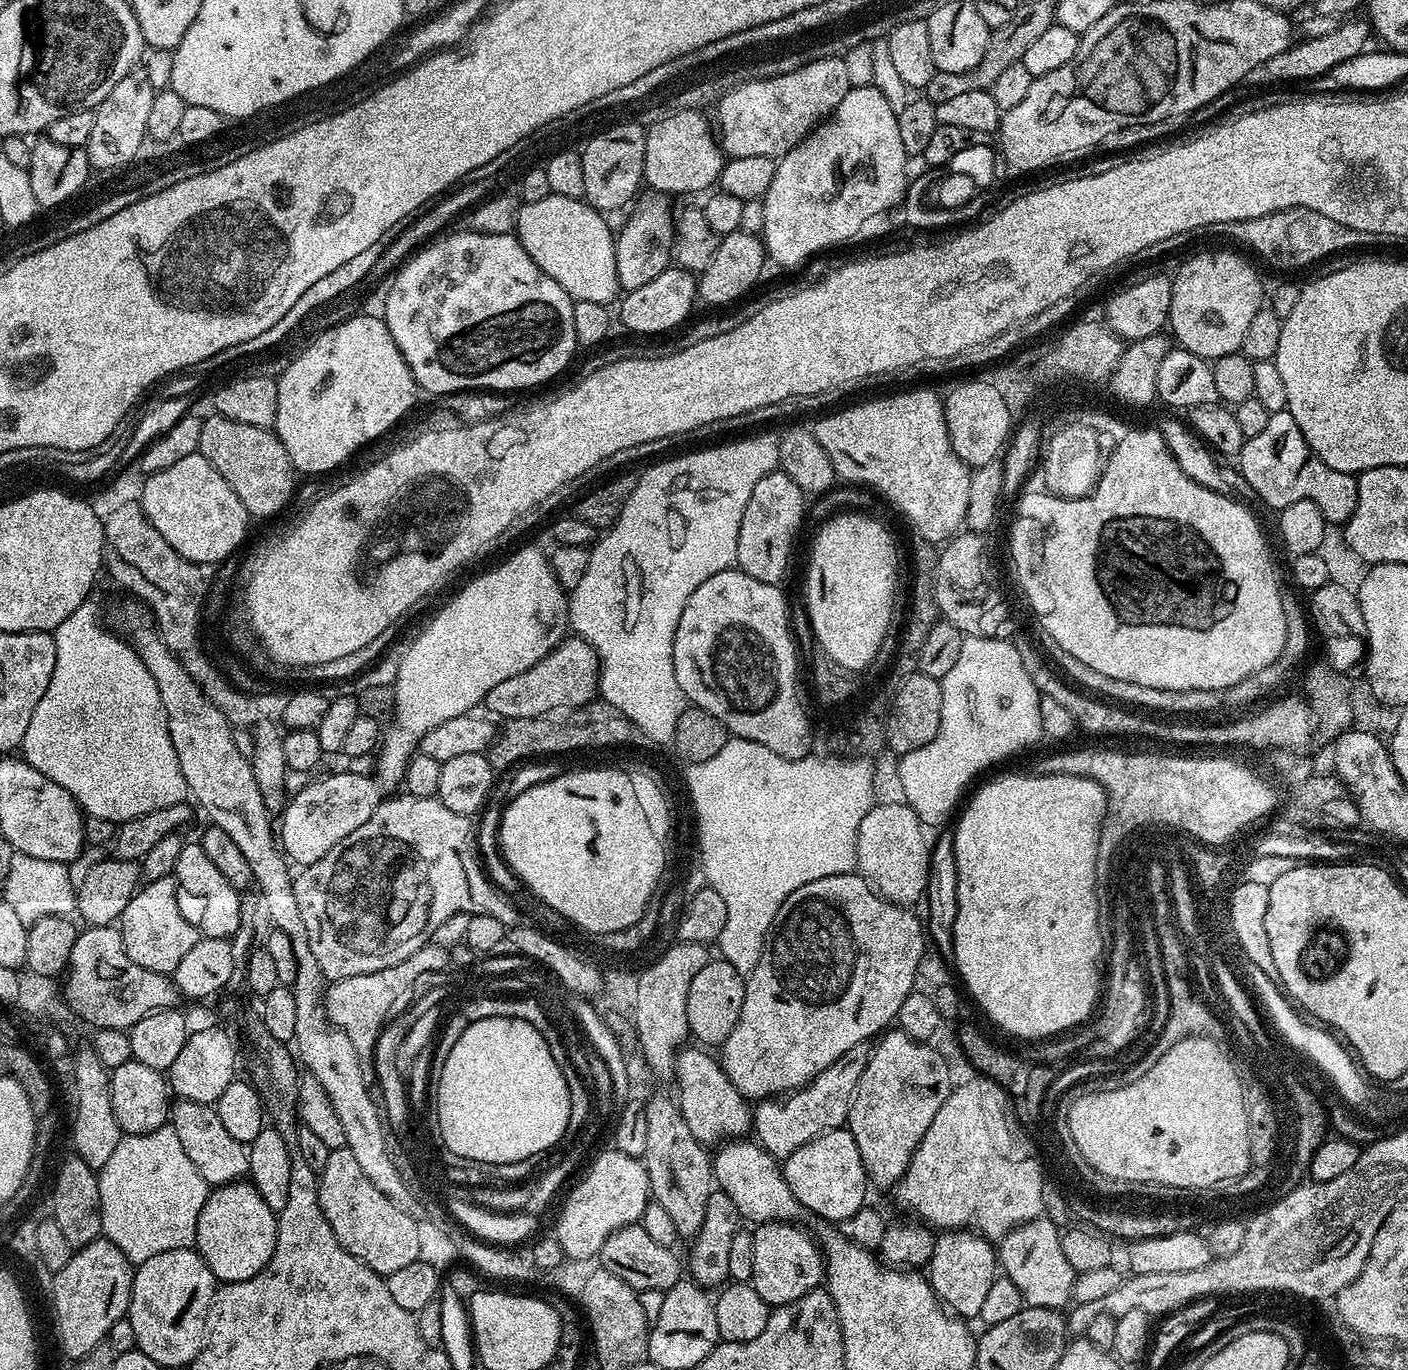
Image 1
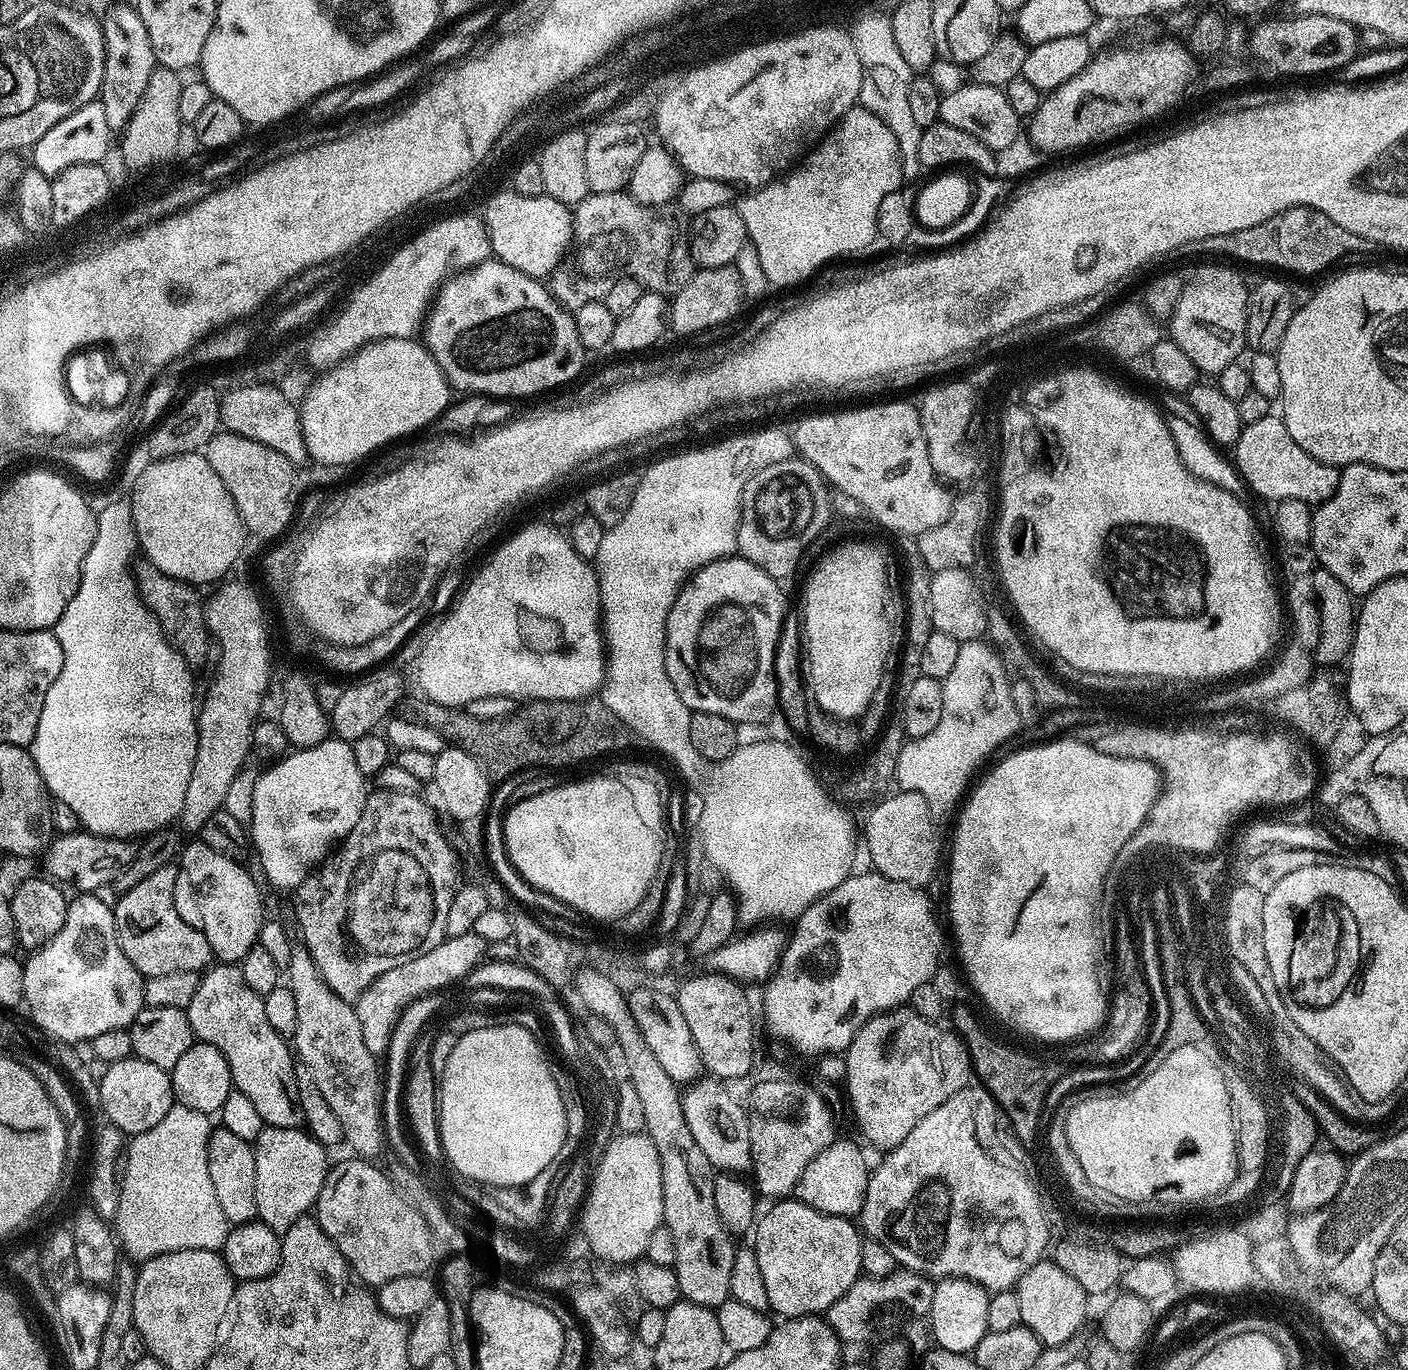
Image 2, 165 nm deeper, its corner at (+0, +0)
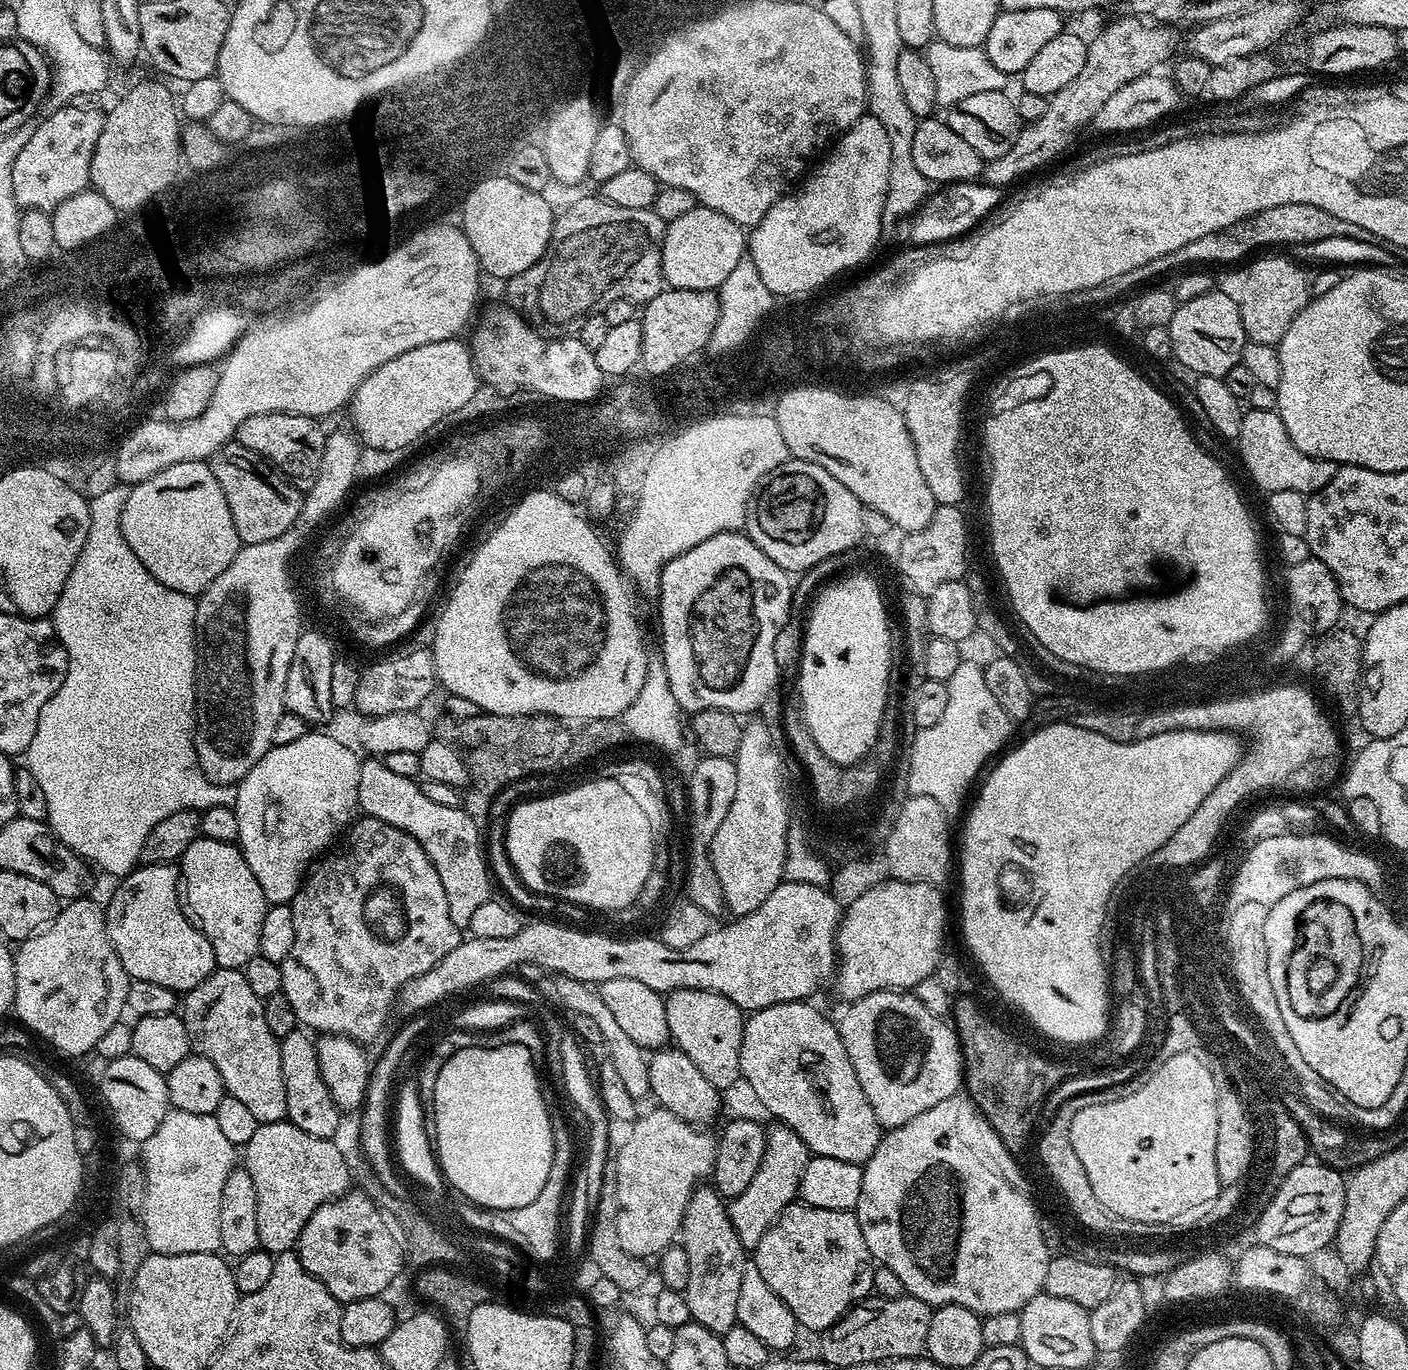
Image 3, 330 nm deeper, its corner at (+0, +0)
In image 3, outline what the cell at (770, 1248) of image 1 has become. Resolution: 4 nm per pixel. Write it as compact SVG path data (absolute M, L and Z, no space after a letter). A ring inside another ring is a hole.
M803 1202L789 1204L783 1214L769 1226L766 1234L762 1234L762 1238L754 1250L754 1263L758 1266L758 1274L762 1274L762 1278L766 1281L766 1286L770 1286L770 1290L774 1290L774 1294L778 1294L778 1298L782 1298L782 1302L786 1302L790 1314L794 1314L797 1325L801 1329L809 1328L810 1331L816 1332L815 1334L823 1333L825 1330L835 1326L839 1320L843 1320L844 1313L849 1308L861 1303L872 1292L874 1261L870 1250L866 1246L866 1238L862 1238L862 1226L858 1226L856 1217L851 1211L839 1212L838 1210L826 1210L825 1208L812 1208Z

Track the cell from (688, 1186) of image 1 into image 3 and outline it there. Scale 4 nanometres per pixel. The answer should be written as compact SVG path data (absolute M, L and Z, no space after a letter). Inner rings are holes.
M700 1186L693 1192L690 1202L686 1202L684 1217L680 1223L679 1243L684 1245L687 1256L686 1263L690 1265L690 1282L686 1282L686 1290L683 1292L686 1298L686 1306L690 1306L692 1320L697 1324L706 1326L714 1334L723 1336L726 1330L730 1330L737 1324L738 1293L742 1286L742 1274L746 1263L746 1250L738 1238L732 1223L728 1218L725 1201L719 1192L712 1186Z

